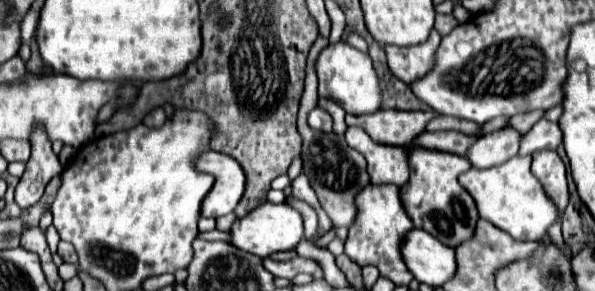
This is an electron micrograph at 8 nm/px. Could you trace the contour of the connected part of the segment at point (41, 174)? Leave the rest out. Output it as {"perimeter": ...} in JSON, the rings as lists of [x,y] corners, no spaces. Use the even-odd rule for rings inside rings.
{"perimeter":[[[40,130],[32,134],[30,144],[32,158],[28,160],[26,172],[22,174],[20,184],[16,186],[16,204],[22,210],[36,204],[36,200],[40,200],[40,196],[44,194],[44,188],[50,178],[54,178],[62,170],[58,156],[52,152],[52,144],[44,138],[44,134],[40,134]]]}

